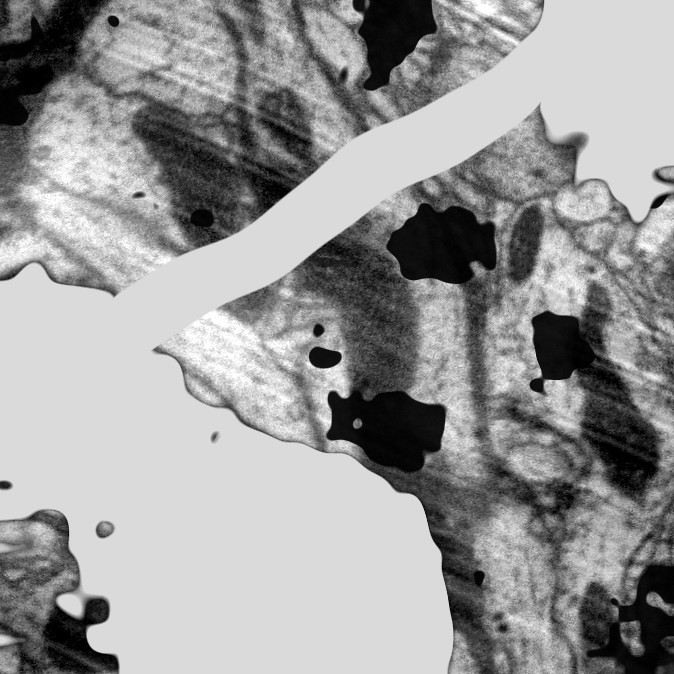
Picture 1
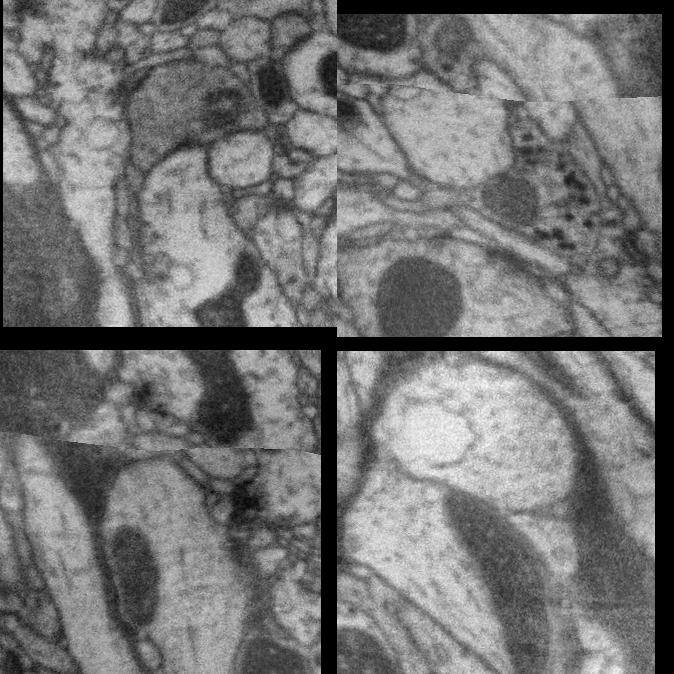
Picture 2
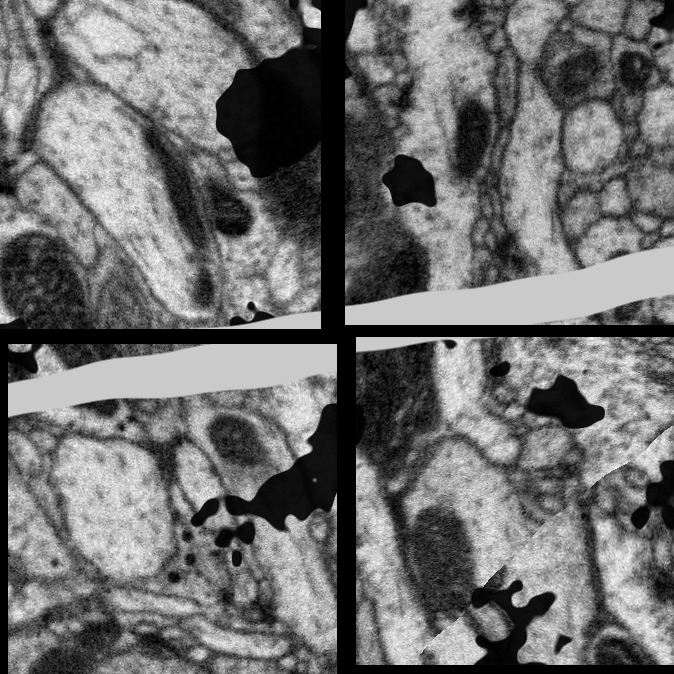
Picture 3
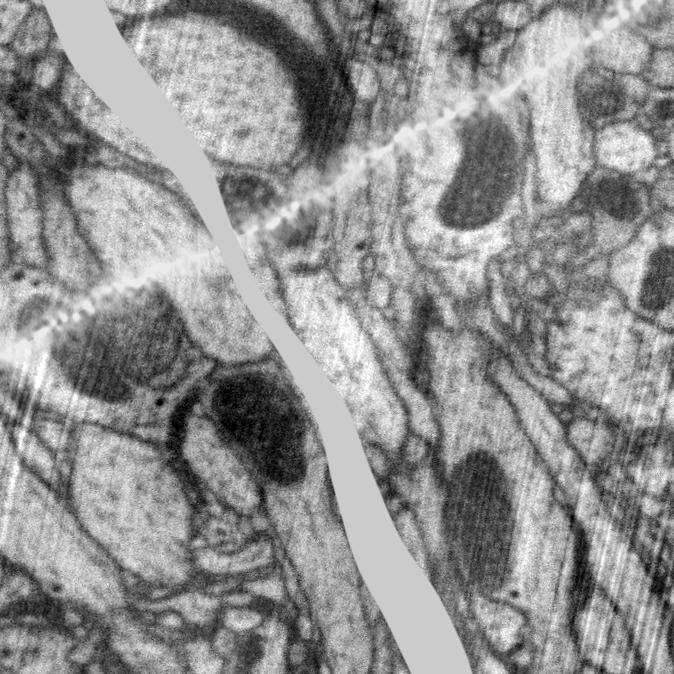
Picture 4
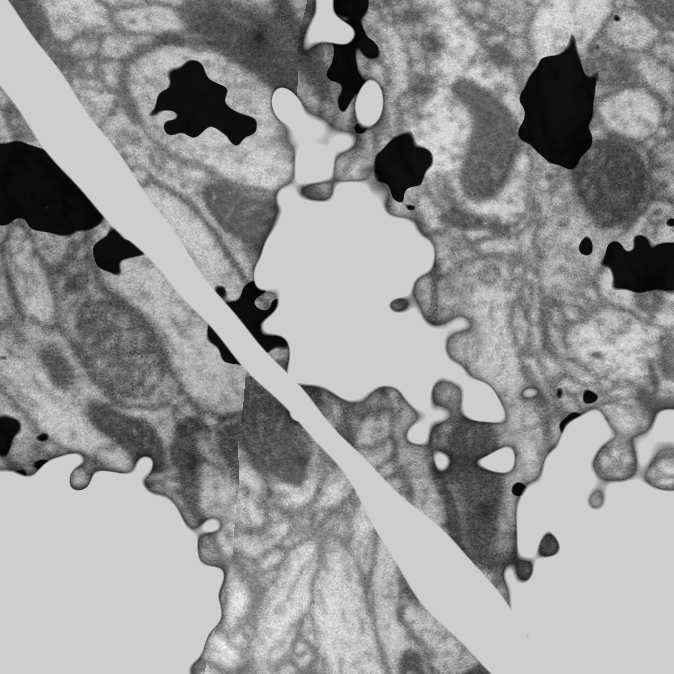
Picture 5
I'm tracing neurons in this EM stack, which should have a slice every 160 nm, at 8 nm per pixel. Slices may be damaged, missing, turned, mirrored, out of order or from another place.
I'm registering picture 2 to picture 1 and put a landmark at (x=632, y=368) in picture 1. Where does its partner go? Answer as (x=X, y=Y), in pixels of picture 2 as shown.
(x=256, y=366)

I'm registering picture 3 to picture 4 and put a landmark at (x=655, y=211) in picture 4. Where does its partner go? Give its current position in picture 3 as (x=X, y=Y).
(x=612, y=216)

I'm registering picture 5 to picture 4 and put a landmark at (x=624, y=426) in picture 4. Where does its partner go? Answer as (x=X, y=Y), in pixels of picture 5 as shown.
(x=629, y=398)

